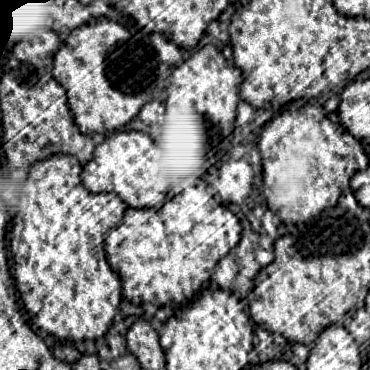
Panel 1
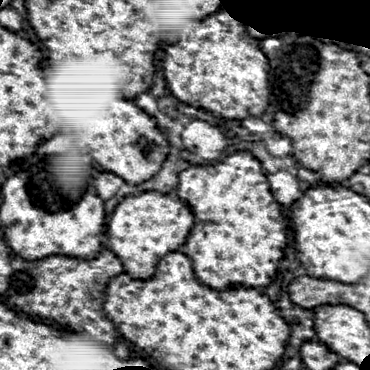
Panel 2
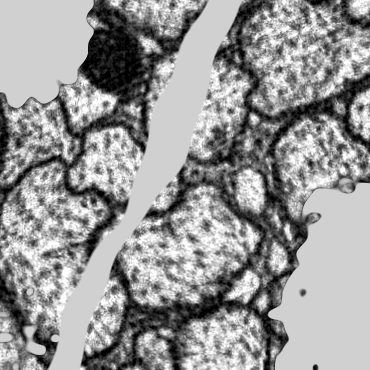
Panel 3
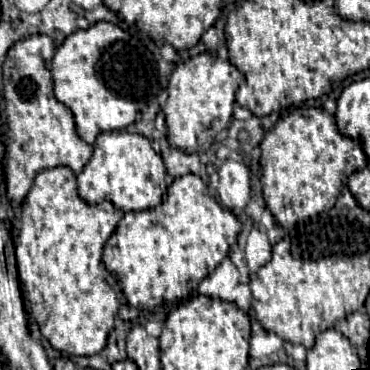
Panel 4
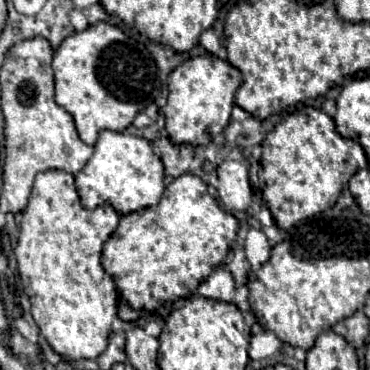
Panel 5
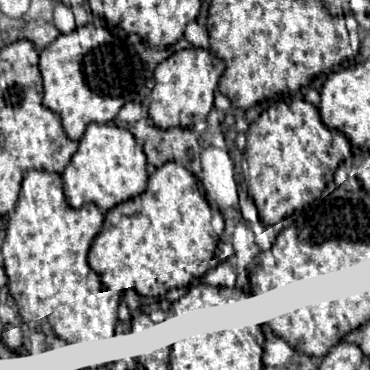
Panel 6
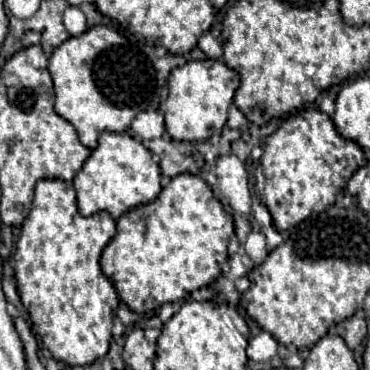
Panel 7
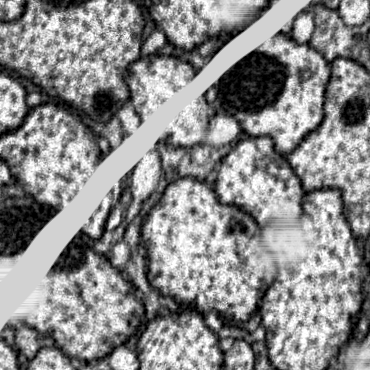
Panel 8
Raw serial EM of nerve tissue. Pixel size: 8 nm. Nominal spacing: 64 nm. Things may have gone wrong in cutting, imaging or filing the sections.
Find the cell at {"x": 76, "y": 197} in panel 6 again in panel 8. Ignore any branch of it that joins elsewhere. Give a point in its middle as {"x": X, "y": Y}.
{"x": 255, "y": 177}

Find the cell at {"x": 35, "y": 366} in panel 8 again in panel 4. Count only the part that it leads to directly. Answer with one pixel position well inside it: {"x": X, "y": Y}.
{"x": 334, "y": 369}

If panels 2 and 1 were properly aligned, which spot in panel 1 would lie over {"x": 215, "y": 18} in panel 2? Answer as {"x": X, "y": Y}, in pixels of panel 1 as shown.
{"x": 348, "y": 140}

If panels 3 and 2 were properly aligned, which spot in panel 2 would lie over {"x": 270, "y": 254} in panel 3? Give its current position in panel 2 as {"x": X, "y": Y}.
{"x": 266, "y": 153}

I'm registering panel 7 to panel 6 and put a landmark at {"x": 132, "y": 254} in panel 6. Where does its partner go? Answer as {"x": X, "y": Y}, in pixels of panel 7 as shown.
{"x": 145, "y": 257}

